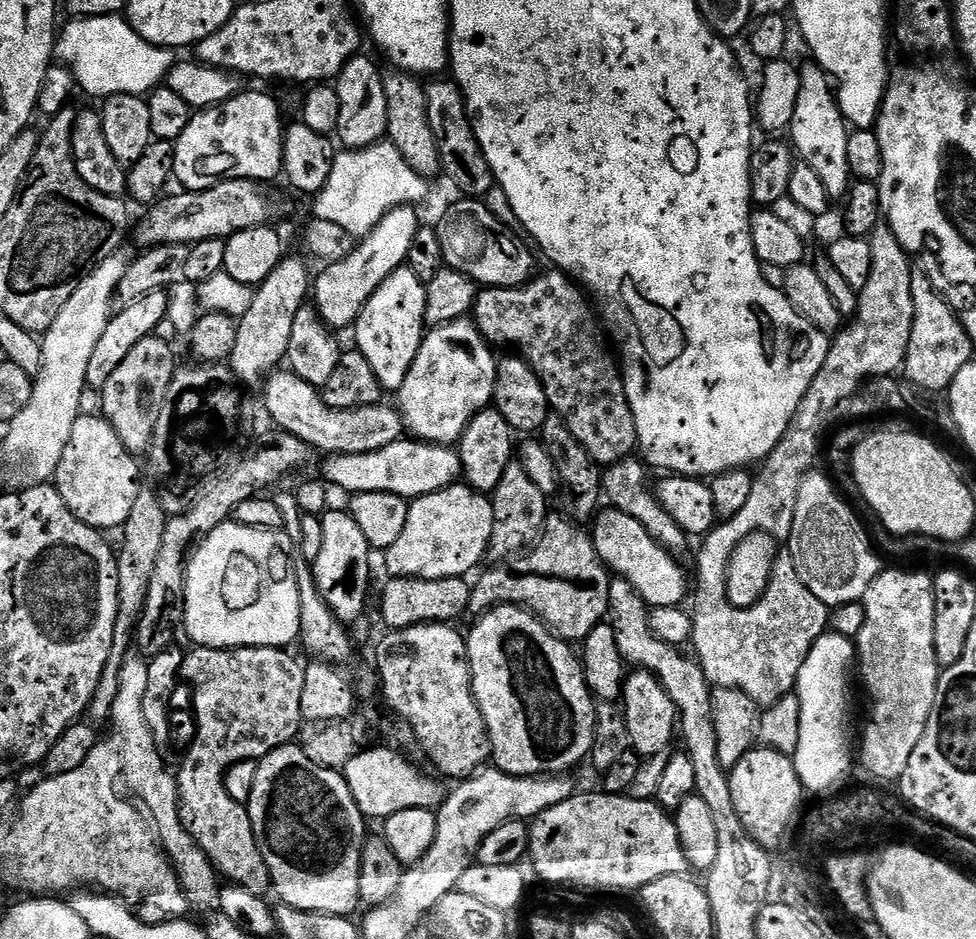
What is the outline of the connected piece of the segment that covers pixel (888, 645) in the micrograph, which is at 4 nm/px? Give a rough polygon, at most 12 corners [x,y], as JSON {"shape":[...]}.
{"shape":[[881,571],[854,641],[860,760],[899,781],[938,694],[936,589]]}

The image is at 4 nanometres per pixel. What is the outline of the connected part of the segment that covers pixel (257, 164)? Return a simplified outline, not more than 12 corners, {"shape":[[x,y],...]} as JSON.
{"shape":[[264,92],[197,111],[174,141],[175,183],[265,182],[285,125]]}

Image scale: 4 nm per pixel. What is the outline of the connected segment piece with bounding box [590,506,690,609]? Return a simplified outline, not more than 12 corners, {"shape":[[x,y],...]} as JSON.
{"shape":[[608,506],[592,541],[649,609],[679,608],[690,582],[646,526]]}

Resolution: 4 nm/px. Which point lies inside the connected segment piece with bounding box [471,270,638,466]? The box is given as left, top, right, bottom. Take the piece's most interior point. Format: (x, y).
(548, 321)

